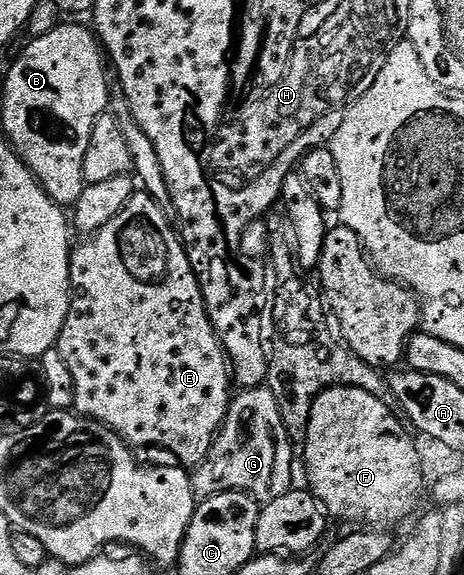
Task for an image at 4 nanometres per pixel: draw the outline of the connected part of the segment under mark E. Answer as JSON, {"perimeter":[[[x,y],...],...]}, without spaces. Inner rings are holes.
{"perimeter":[[[144,191],[134,192],[133,197],[103,227],[92,239],[85,239],[81,246],[72,250],[69,258],[69,310],[67,319],[63,323],[63,331],[59,335],[56,349],[63,355],[63,363],[67,363],[67,371],[71,371],[71,379],[75,379],[75,403],[73,409],[80,416],[88,417],[90,421],[97,421],[105,425],[113,433],[117,433],[125,444],[140,451],[148,445],[157,449],[170,449],[178,457],[180,464],[185,467],[196,467],[209,454],[213,446],[213,439],[225,422],[231,400],[231,370],[225,349],[215,335],[215,327],[211,327],[211,319],[205,310],[205,300],[197,282],[195,271],[185,254],[185,247],[181,243],[178,230],[165,218],[166,210],[157,204],[155,198]]]}

